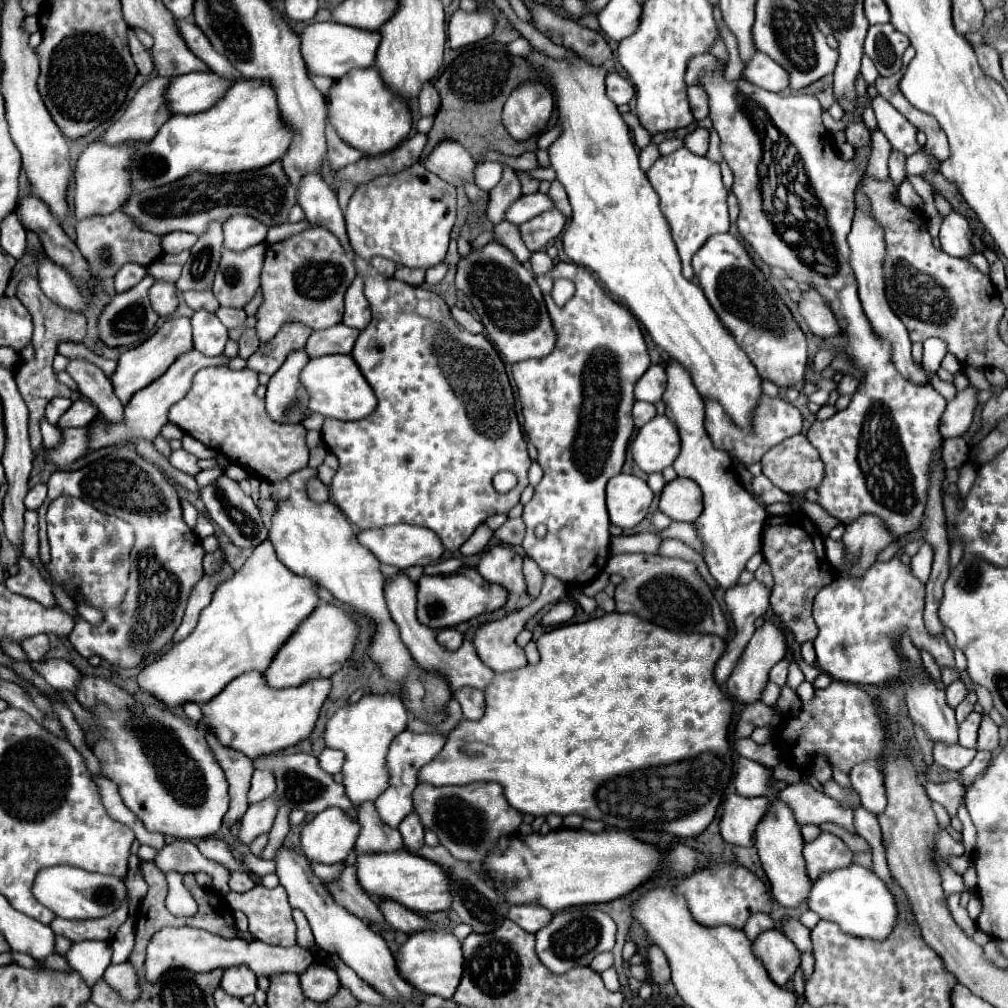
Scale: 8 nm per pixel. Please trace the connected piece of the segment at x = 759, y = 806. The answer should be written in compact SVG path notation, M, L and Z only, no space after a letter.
M730 795L724 801L724 811L720 819L720 833L726 843L752 847L754 845L754 829L764 819L768 811L768 797L740 797Z

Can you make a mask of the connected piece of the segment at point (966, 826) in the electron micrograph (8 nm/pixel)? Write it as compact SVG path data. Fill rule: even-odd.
M964 799L958 809L957 817L960 819L963 826L962 843L965 848L965 854L972 855L976 850L977 833L976 833L975 826L971 821L969 813L966 810Z

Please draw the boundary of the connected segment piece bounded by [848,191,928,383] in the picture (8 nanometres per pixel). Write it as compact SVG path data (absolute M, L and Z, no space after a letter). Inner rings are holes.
M856 191L856 215L854 215L854 225L852 225L852 231L848 235L848 243L850 243L850 265L856 273L856 279L858 279L858 295L860 295L860 303L862 303L862 309L864 309L864 315L868 317L874 333L882 339L882 341L888 341L890 347L892 347L892 363L894 367L910 381L914 383L928 383L928 377L924 375L922 369L918 369L912 361L912 355L910 355L910 339L908 339L908 331L904 327L904 323L892 313L892 309L888 307L888 301L884 297L884 273L882 273L882 259L886 255L886 249L884 249L884 233L882 233L882 227L872 219L872 215L868 213L868 201L866 197Z

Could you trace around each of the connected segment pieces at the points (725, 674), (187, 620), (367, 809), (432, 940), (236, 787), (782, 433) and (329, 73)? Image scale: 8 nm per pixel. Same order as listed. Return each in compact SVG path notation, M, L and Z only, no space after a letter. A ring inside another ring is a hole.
M752 579L746 585L736 585L736 587L728 589L724 601L728 605L728 613L734 621L736 635L734 635L734 639L728 641L726 653L716 663L716 673L714 675L716 675L716 681L718 681L720 687L726 685L736 661L740 659L744 647L748 645L748 641L754 633L756 617L762 617L768 611L770 589L764 583Z
M224 563L224 565L218 567L218 571L204 573L204 577L194 585L194 589L192 589L192 593L188 597L188 605L186 605L184 619L182 619L180 627L176 629L176 633L174 633L174 643L178 643L180 639L184 639L194 629L200 611L210 603L212 593L216 591L216 587L220 583L228 581L232 577L232 573L234 573L234 569L228 563Z
M366 801L364 805L360 805L358 821L362 825L360 837L356 841L358 853L402 849L402 837L398 829L392 829L390 825L384 825L384 821L380 821L372 801Z
M422 931L410 935L396 953L398 973L418 991L426 995L440 995L450 999L462 977L462 949L460 941L450 931Z
M206 735L208 745L216 757L216 761L220 763L220 767L226 773L226 781L230 785L230 809L224 817L224 825L232 827L240 821L240 817L246 813L248 809L248 789L250 789L250 777L254 771L254 765L248 757L244 757L242 753L222 747L214 735Z
M762 395L760 399L760 405L756 407L756 413L754 413L754 429L752 433L744 433L740 431L724 413L724 409L714 401L714 403L706 403L706 431L712 439L714 445L718 445L718 449L724 449L726 453L738 457L740 461L744 461L746 465L752 465L752 463L758 463L762 459L762 455L772 449L774 445L782 443L784 439L792 437L792 435L798 435L802 429L802 415L800 411L790 405L788 401L784 399L772 399L768 395Z
M334 21L310 23L300 33L300 53L306 63L306 69L312 75L322 75L330 79L338 79L356 67L370 67L376 57L376 49L380 43L380 35L376 31L352 29L348 25L340 25Z

